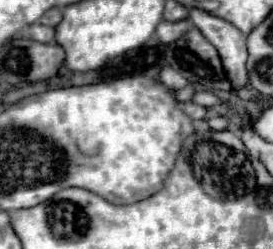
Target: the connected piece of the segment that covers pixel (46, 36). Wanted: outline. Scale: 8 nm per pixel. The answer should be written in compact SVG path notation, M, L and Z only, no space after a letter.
M40 23L30 25L28 33L30 33L30 39L34 39L38 43L52 43L54 41L54 29L46 27L46 25L40 25Z

